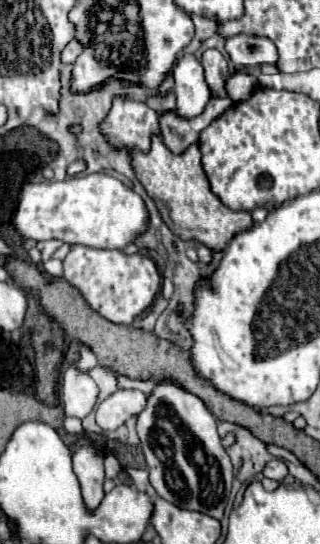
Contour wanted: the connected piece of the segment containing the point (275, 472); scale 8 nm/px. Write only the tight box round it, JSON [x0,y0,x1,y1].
[262,460,288,482]

